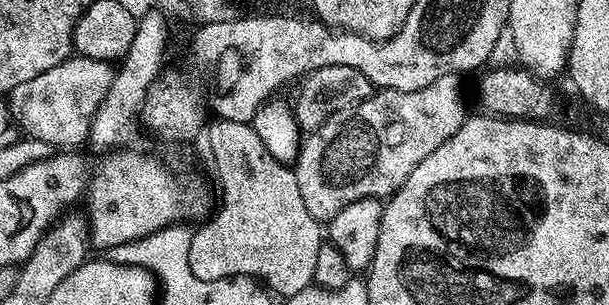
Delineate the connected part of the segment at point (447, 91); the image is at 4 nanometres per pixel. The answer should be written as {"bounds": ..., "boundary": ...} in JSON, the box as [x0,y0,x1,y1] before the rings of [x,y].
{"bounds":[293,74,469,223],"boundary":[[[460,74],[441,75],[429,87],[421,87],[417,91],[393,91],[385,89],[372,92],[369,99],[348,109],[337,111],[321,123],[321,127],[310,130],[302,138],[297,158],[293,162],[297,187],[301,187],[301,199],[305,199],[305,207],[309,207],[309,215],[313,215],[321,223],[336,217],[349,203],[357,203],[362,197],[390,198],[392,193],[409,179],[413,167],[425,159],[425,155],[433,155],[441,143],[445,143],[463,126],[469,116],[467,105],[463,102],[463,85]]]}

